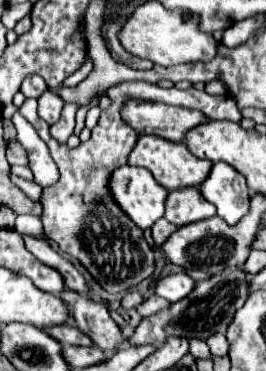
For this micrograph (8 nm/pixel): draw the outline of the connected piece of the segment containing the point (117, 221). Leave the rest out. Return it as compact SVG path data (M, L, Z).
M120 83L114 89L108 89L108 97L112 99L112 105L102 111L102 117L98 125L92 129L92 137L86 143L80 143L78 149L70 151L66 145L52 143L48 135L48 123L38 117L36 113L36 99L26 99L20 107L20 113L36 127L38 135L48 143L50 155L54 163L60 169L60 179L56 185L46 187L42 193L42 225L44 235L54 241L64 253L70 257L76 257L86 271L100 283L100 287L108 293L124 293L134 287L138 287L144 279L152 277L156 263L154 263L154 251L144 239L144 233L140 227L124 215L120 205L112 199L110 191L110 177L112 171L120 165L126 165L130 151L134 149L138 141L138 133L124 125L124 119L120 115L120 109L130 99L144 99L144 101L158 101L158 103L170 103L170 105L186 105L188 109L202 111L208 119L226 119L226 121L240 121L242 115L238 111L236 101L230 95L208 95L206 91L198 91L194 87L180 91L176 87L162 89L152 83Z

